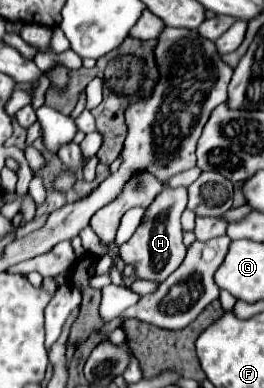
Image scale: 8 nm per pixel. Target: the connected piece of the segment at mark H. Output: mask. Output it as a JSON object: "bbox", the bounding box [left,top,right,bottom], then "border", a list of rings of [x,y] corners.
{"bbox":[119,186,187,282],"border":[[[165,186],[155,200],[145,210],[145,216],[135,230],[135,234],[119,248],[121,258],[125,264],[135,264],[135,274],[145,280],[163,282],[185,258],[187,246],[183,244],[183,228],[181,228],[181,214],[187,206],[187,186],[171,188]]]}

